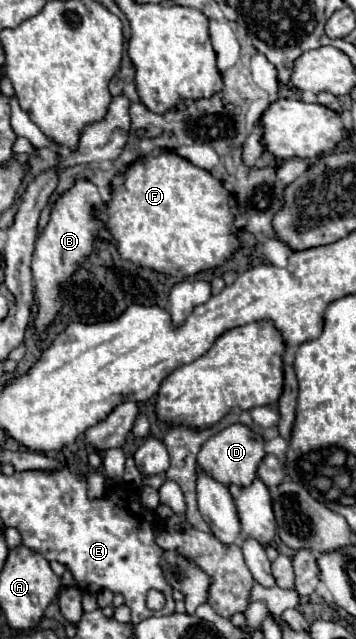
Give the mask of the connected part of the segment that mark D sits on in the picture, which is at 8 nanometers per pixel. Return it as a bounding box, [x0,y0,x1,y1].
[196,424,264,488]

